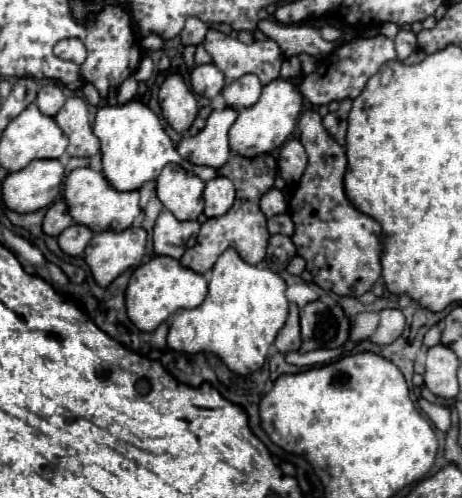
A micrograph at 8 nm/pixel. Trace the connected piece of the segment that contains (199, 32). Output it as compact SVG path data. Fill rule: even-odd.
M189 18L185 22L185 28L181 32L181 42L187 46L187 44L201 44L203 38L207 34L207 24L201 22L199 18Z

